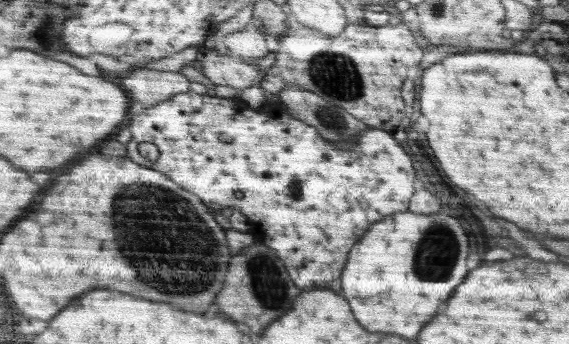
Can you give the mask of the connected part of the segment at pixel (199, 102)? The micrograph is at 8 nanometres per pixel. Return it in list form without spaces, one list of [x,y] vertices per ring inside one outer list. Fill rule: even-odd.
[[[189,90],[187,92],[180,93],[173,96],[171,99],[166,100],[153,106],[153,108],[147,108],[143,114],[139,114],[137,118],[133,118],[129,122],[129,130],[133,134],[131,142],[127,144],[127,156],[131,160],[135,160],[137,164],[145,164],[147,168],[157,169],[159,172],[167,174],[168,177],[177,180],[177,184],[181,185],[181,188],[188,190],[200,197],[204,204],[213,213],[220,212],[223,208],[233,208],[240,210],[245,216],[247,216],[249,222],[255,222],[255,224],[261,224],[263,226],[263,244],[269,244],[269,248],[276,250],[276,255],[284,261],[285,268],[288,269],[288,275],[292,277],[292,280],[297,284],[297,288],[301,290],[315,290],[315,288],[325,288],[329,286],[333,280],[337,280],[341,276],[341,272],[344,272],[345,263],[348,262],[347,254],[351,254],[351,246],[369,230],[369,226],[383,220],[389,214],[395,214],[395,212],[405,212],[408,210],[409,198],[412,198],[413,194],[413,178],[415,178],[415,170],[413,170],[413,164],[411,164],[411,158],[405,154],[405,150],[393,140],[393,136],[389,132],[385,132],[385,129],[369,127],[369,132],[365,131],[358,136],[357,144],[353,148],[343,149],[332,144],[325,138],[318,129],[313,128],[307,122],[297,120],[296,117],[291,116],[283,104],[267,102],[260,110],[255,111],[251,109],[247,104],[237,99],[237,102],[232,98],[220,98],[213,97],[206,94],[200,94]],[[141,142],[151,142],[155,144],[159,150],[159,157],[155,162],[145,159],[139,152],[137,152],[137,146]],[[241,192],[241,198],[237,198],[235,194]]]

